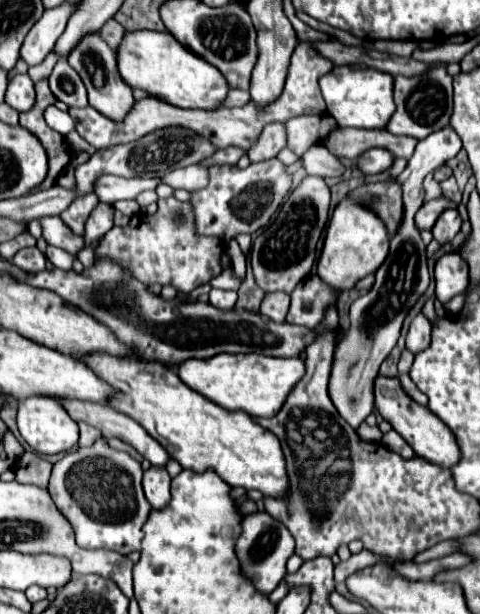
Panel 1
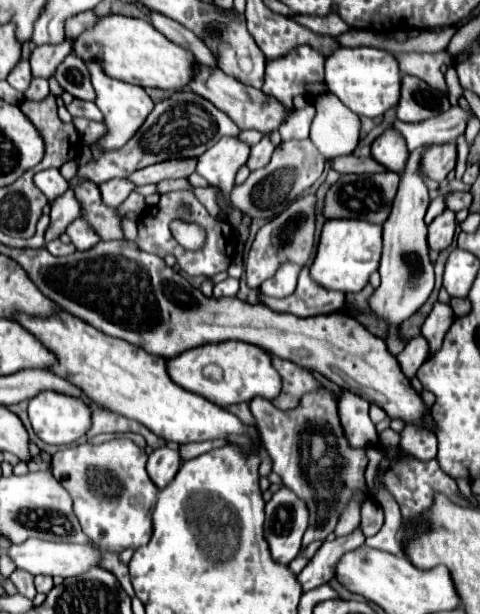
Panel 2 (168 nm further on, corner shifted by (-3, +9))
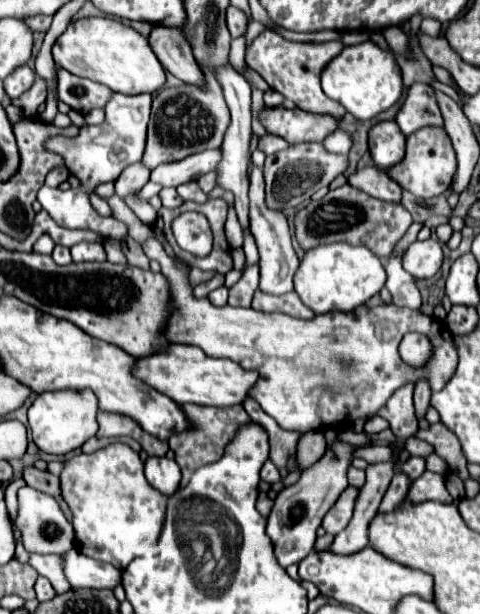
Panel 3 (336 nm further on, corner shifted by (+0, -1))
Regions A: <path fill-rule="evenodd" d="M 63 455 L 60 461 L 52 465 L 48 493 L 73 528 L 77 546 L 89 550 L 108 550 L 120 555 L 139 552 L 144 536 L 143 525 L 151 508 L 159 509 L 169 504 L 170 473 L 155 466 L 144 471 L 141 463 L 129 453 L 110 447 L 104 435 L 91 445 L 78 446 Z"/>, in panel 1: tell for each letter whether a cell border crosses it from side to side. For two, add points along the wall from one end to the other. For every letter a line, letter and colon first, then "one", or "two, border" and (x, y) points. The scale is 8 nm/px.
A: two, border (144, 471), (141, 478), (142, 491), (151, 507)

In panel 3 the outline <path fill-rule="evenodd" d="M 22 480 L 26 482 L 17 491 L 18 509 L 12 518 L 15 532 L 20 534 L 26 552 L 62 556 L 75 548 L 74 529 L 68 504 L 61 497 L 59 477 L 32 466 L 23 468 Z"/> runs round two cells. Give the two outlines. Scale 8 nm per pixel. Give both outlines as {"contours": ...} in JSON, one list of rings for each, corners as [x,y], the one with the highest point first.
{"contours":[[[[25,466],[23,468],[22,480],[26,482],[26,486],[45,492],[45,494],[50,494],[53,496],[53,499],[57,499],[58,505],[61,505],[61,509],[68,520],[72,520],[68,504],[61,497],[59,477],[48,473],[48,471],[44,472],[32,466]]],[[[23,485],[17,491],[18,509],[12,518],[15,532],[20,534],[21,544],[26,552],[62,556],[75,548],[74,529],[70,520],[50,494]]]]}

